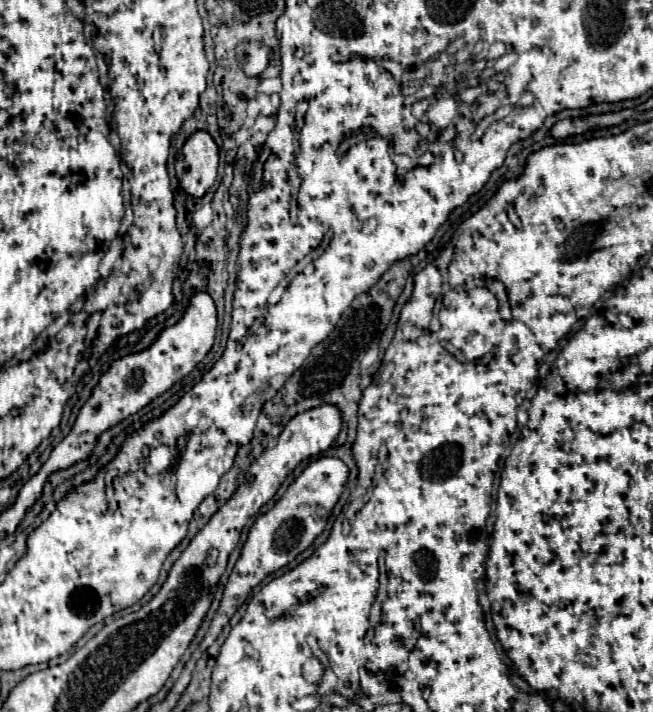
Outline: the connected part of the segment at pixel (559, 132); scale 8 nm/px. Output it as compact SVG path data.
M560 120L560 122L556 122L556 124L550 128L550 134L552 134L556 140L562 140L562 138L568 138L568 136L578 134L578 130L574 128L572 120Z

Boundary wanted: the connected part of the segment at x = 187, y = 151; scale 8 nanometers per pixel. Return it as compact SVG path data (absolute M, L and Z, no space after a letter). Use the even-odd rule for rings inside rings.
M194 132L176 158L176 176L182 188L202 198L216 182L218 146L208 132Z

